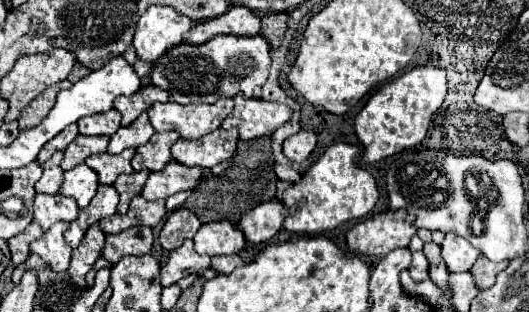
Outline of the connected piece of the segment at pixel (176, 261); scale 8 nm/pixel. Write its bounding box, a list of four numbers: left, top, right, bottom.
[161,240,211,286]

